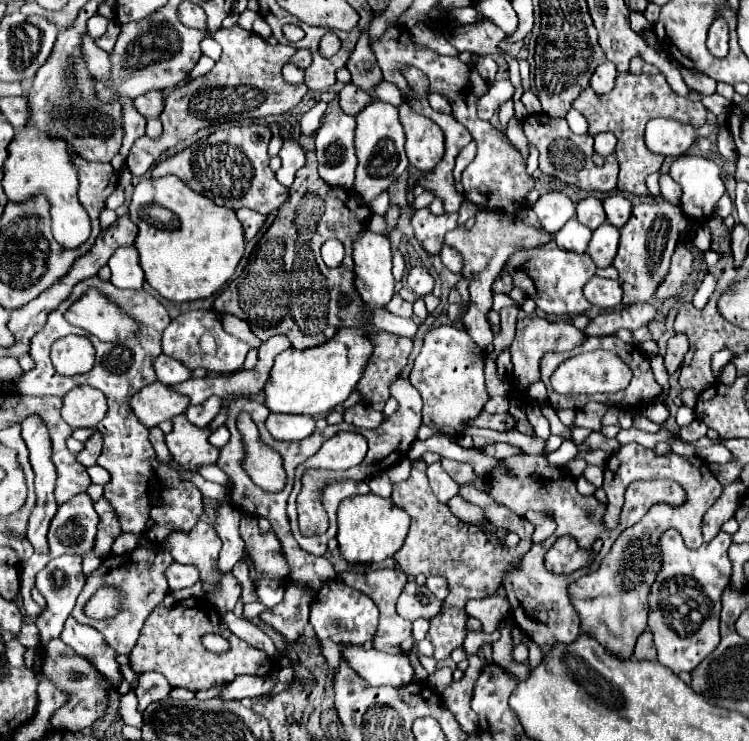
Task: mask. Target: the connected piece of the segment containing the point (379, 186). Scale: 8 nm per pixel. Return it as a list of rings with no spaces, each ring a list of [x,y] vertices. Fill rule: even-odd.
[[[372,101],[368,107],[364,107],[356,115],[354,147],[358,165],[352,191],[356,191],[360,205],[368,205],[372,199],[384,193],[390,187],[390,183],[394,183],[408,167],[408,159],[404,153],[404,131],[398,121],[398,109],[384,101]]]

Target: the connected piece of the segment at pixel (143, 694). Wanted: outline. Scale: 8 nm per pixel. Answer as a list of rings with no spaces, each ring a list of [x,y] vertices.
[[[142,673],[134,685],[134,693],[138,697],[138,711],[144,711],[150,703],[164,699],[172,687],[168,685],[166,677],[160,673]]]

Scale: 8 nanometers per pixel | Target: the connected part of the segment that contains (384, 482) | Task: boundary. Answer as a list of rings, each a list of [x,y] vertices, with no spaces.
[[[380,473],[380,475],[376,475],[376,477],[368,477],[366,483],[368,483],[368,487],[370,487],[372,493],[376,493],[376,495],[380,495],[380,497],[384,497],[384,499],[390,497],[392,483],[388,481],[388,475],[386,475],[386,473]]]

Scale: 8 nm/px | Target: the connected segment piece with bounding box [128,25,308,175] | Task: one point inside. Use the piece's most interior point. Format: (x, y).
(246, 83)

